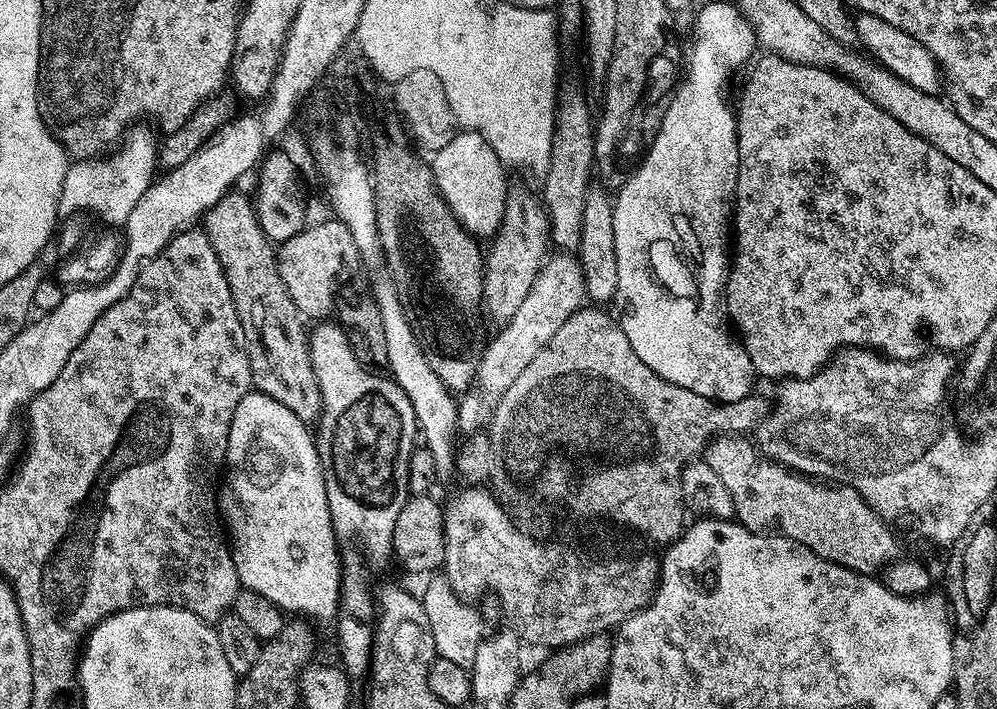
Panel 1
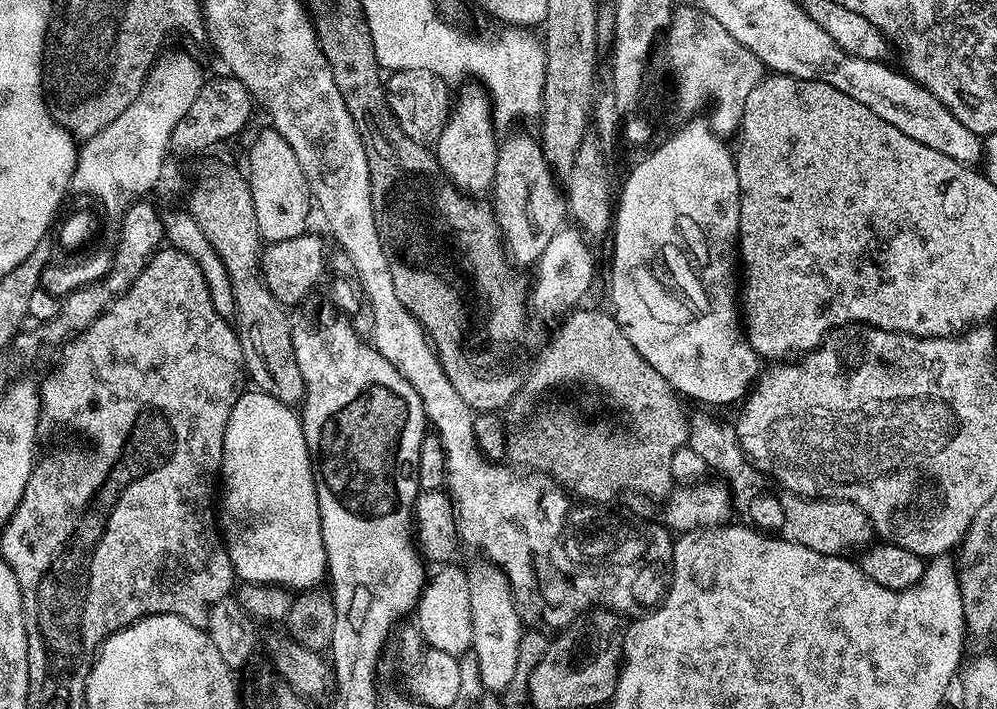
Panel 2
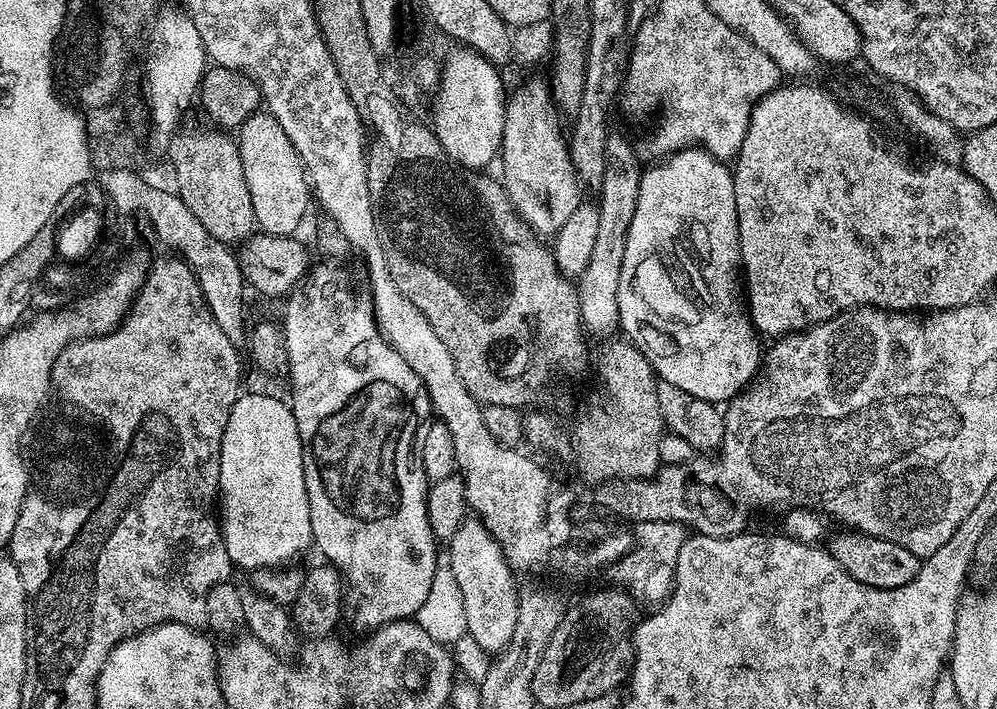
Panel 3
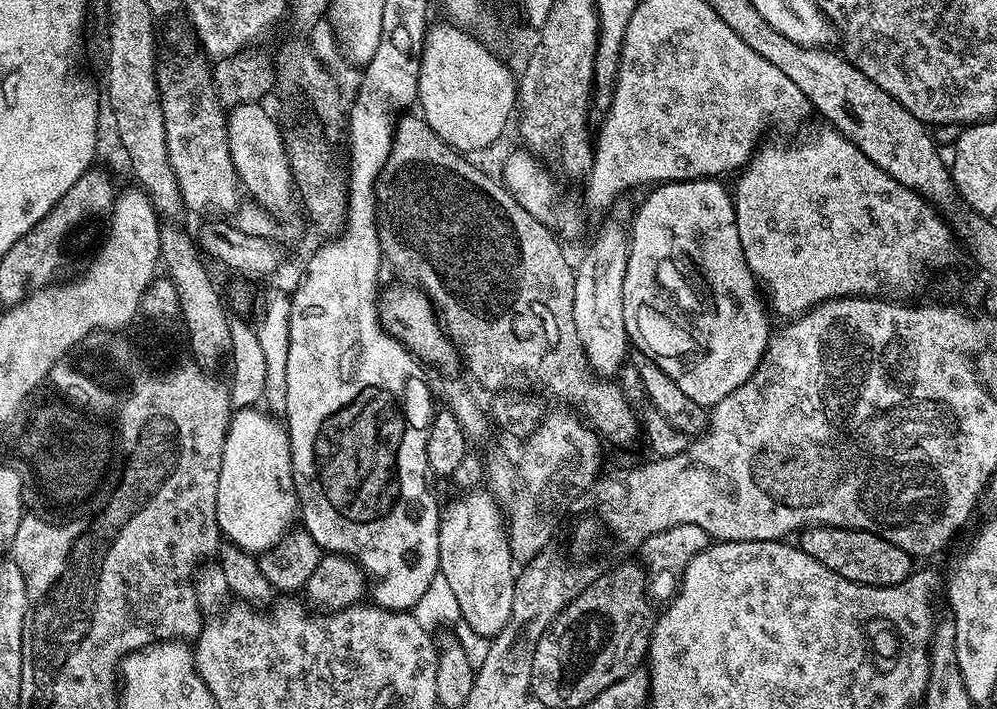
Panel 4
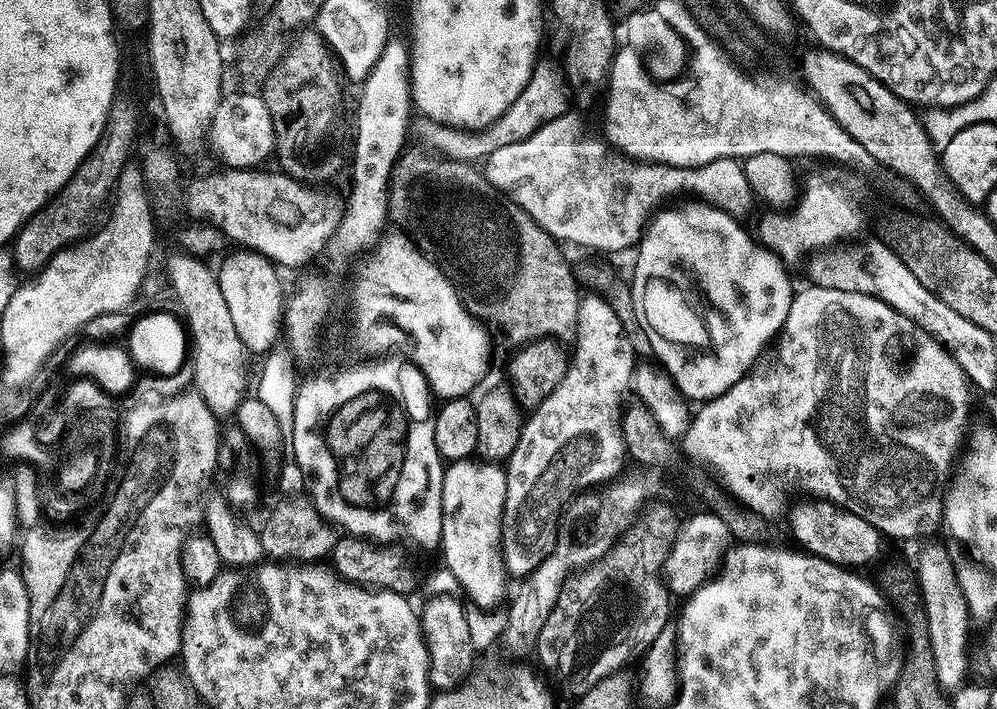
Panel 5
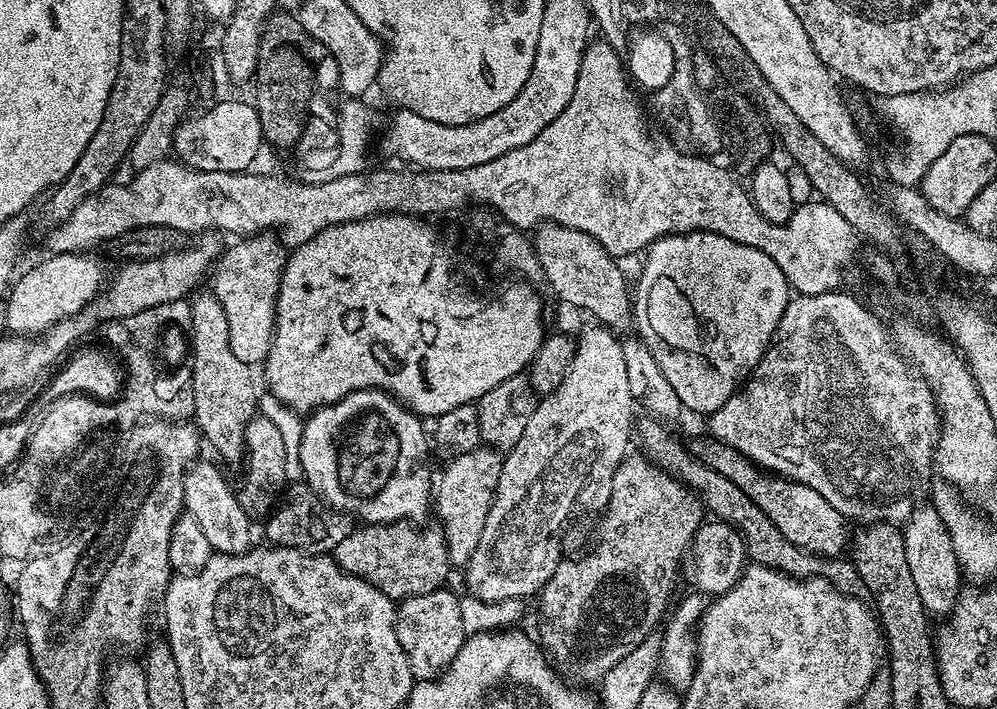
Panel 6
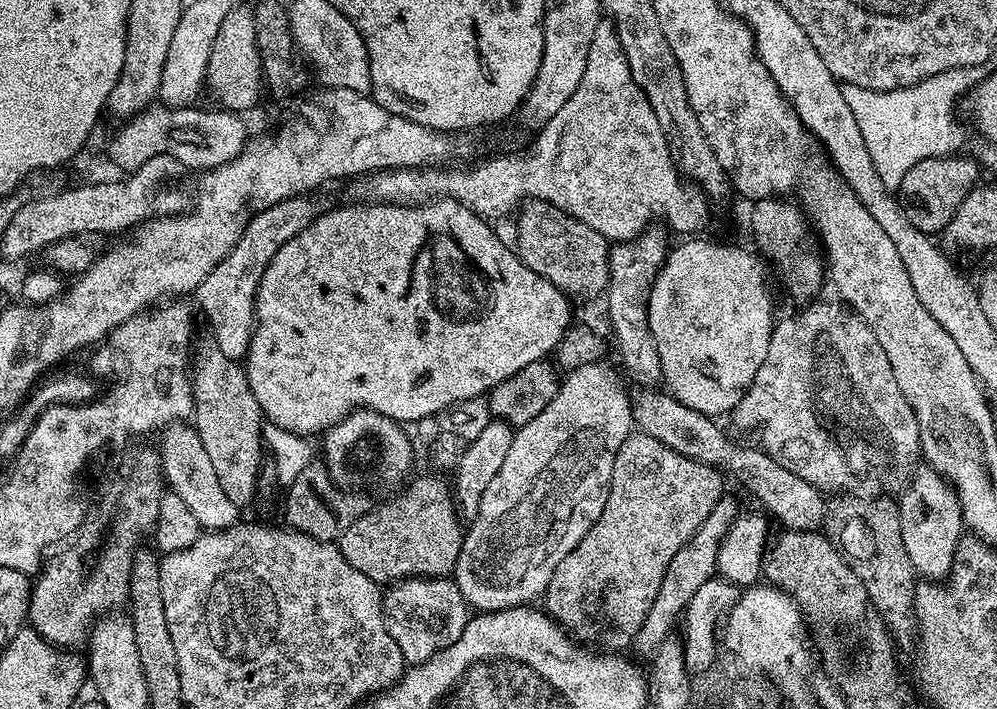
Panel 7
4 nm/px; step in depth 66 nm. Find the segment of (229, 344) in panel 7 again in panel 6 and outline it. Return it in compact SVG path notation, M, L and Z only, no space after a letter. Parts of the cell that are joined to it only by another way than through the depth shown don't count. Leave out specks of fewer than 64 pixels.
M262 232L254 236L237 239L221 251L210 272L212 285L210 291L222 302L222 311L226 314L226 323L230 326L230 350L242 362L249 366L263 365L272 345L272 332L276 329L276 295L280 289L280 275L284 272L286 248L272 232Z

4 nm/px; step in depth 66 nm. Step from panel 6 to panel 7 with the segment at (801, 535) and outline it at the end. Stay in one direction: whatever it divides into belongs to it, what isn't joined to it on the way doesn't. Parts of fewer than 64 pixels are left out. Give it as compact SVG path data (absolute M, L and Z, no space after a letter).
M642 390L637 397L633 397L633 423L639 431L662 442L683 457L689 457L699 464L708 464L723 470L729 477L732 475L738 478L761 504L759 507L773 521L781 520L785 529L811 532L823 525L826 500L821 489L786 470L784 463L768 455L763 447L742 447L736 444L724 434L713 417L692 410L670 394L656 391L658 390Z

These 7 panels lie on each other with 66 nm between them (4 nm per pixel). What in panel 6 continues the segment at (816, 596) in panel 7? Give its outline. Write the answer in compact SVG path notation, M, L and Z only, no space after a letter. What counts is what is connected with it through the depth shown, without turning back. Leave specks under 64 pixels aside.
M648 416L637 425L638 436L644 440L643 451L649 459L656 461L664 471L683 481L700 497L705 509L713 516L733 527L741 529L745 540L745 551L753 563L764 565L767 568L777 569L790 576L807 578L809 576L824 576L850 598L865 598L868 596L865 583L856 570L855 564L846 558L821 557L789 542L782 534L782 530L775 526L761 508L736 484L728 478L718 474L711 467L705 465L699 458L684 445L684 447L665 429L667 428L659 419Z

